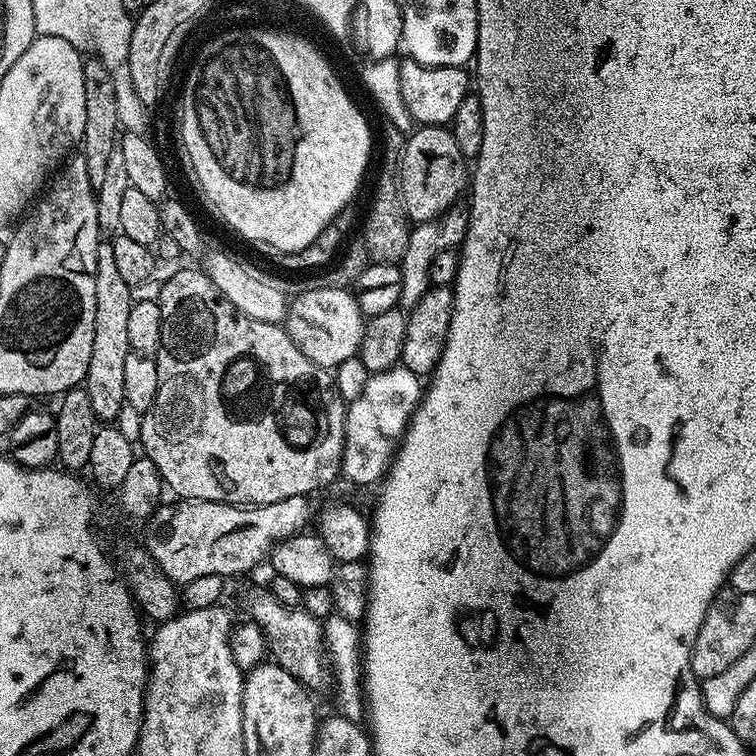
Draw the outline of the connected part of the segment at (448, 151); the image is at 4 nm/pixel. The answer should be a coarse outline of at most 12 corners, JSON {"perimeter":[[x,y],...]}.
{"perimeter":[[444,126],[403,141],[400,193],[413,225],[435,221],[470,180]]}

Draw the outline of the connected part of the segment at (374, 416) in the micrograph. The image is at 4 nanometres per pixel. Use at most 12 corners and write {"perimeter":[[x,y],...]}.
{"perimeter":[[402,366],[369,375],[344,414],[343,479],[387,473],[421,395]]}

